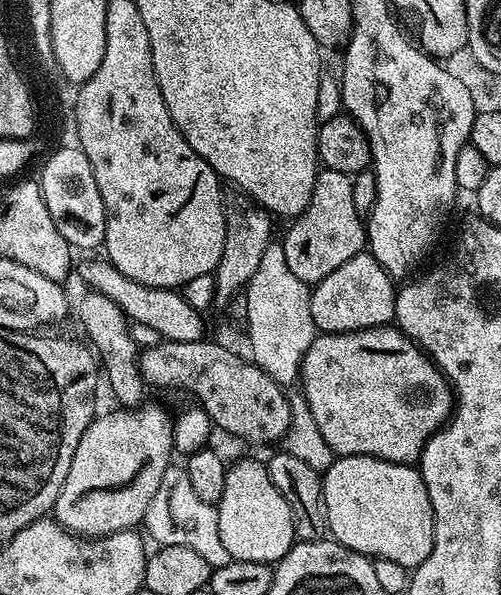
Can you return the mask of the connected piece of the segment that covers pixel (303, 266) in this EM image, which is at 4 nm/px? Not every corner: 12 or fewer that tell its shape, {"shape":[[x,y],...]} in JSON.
{"shape":[[317,173],[310,204],[282,237],[307,284],[366,246],[352,179]]}

